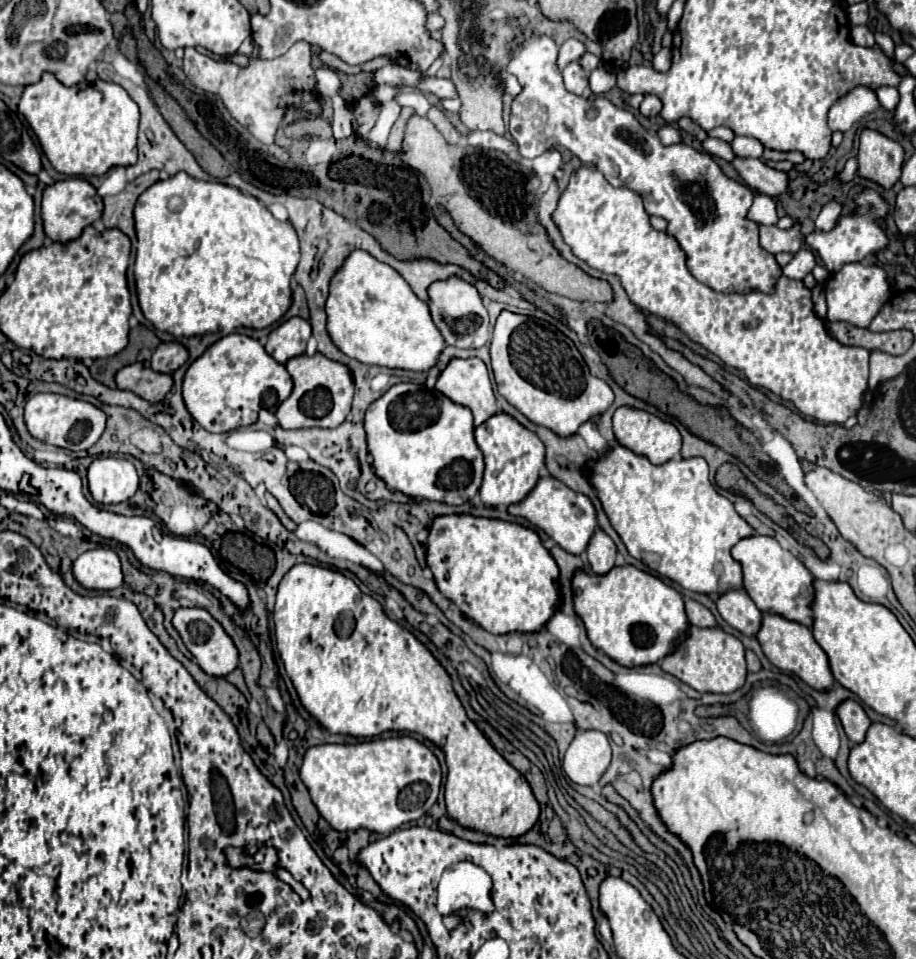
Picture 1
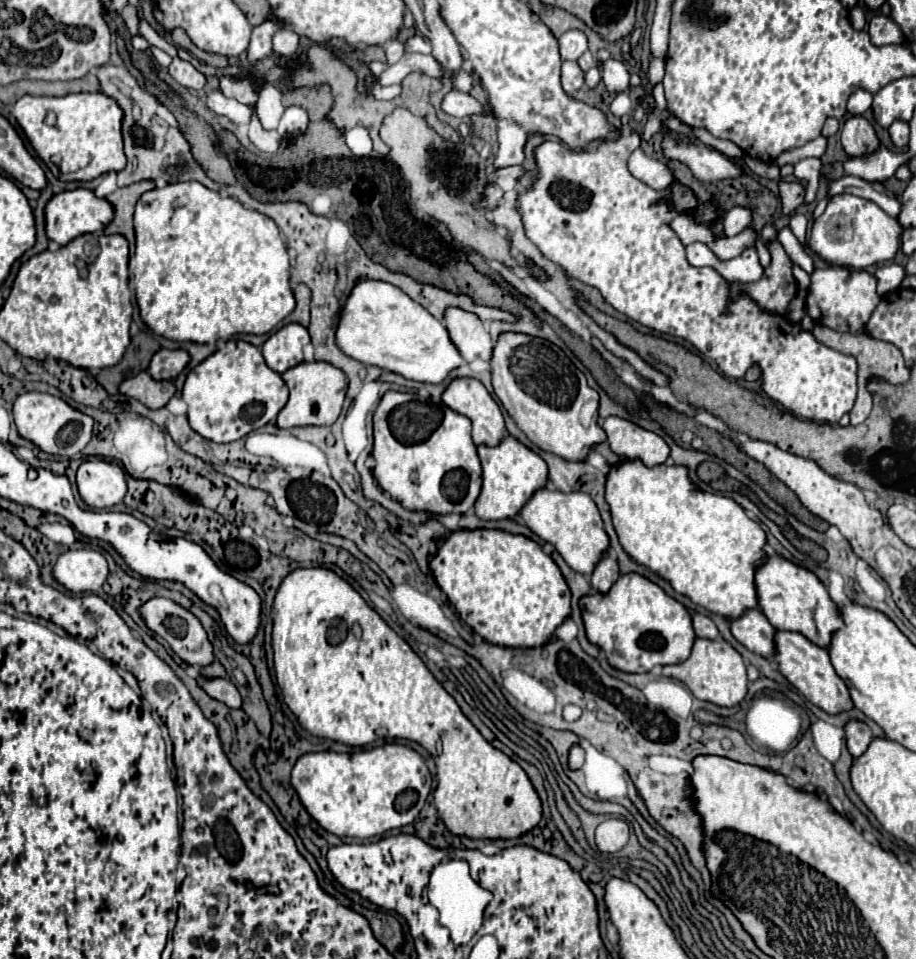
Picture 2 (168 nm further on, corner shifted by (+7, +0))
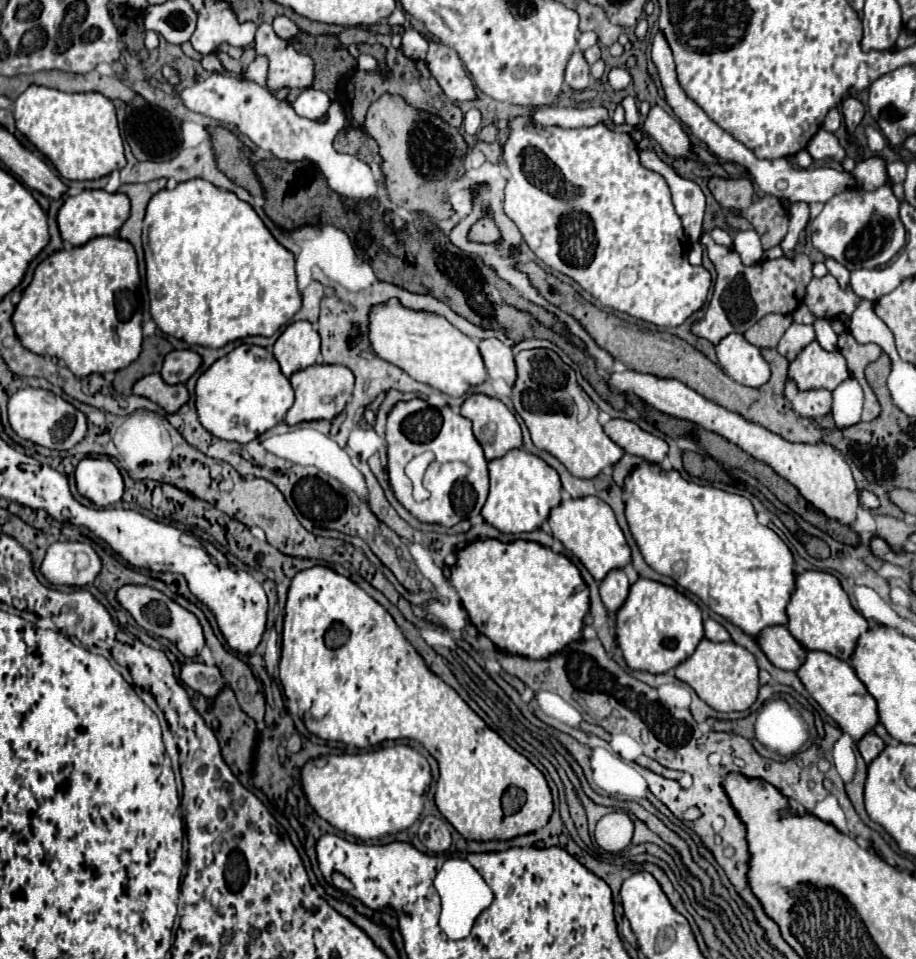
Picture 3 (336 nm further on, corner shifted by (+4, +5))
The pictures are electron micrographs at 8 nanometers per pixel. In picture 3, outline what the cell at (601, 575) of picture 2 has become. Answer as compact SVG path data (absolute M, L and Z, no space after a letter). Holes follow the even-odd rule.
M622 568L610 570L606 574L606 578L600 582L600 596L602 596L602 602L608 608L608 612L614 614L624 604L624 600L628 596L628 586L630 586L630 582Z

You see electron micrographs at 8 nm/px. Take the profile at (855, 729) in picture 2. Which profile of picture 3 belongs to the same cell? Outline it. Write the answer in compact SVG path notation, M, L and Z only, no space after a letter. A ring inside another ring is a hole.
M874 732L864 734L864 738L860 738L856 744L858 744L858 750L860 750L862 758L866 760L866 764L870 764L882 752L882 748L884 748L884 742Z

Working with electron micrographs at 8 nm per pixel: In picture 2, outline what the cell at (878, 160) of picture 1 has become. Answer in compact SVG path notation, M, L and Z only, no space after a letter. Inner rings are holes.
M855 115L855 117L849 117L843 125L841 145L847 155L863 157L863 155L873 153L879 147L879 141L871 123L865 117Z

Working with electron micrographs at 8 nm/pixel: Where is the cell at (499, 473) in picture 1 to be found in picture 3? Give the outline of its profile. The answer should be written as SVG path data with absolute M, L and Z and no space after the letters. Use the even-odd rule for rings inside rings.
M522 448L510 450L502 458L488 462L490 470L490 494L482 508L482 516L488 524L496 526L500 532L516 534L540 528L548 518L548 512L560 504L560 478L552 466L542 458L528 454Z

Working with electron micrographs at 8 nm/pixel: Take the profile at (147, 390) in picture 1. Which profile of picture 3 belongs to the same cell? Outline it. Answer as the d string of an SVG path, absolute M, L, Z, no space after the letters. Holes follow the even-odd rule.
M148 374L144 378L140 378L134 384L134 394L150 398L152 402L160 404L166 412L176 412L182 404L188 402L188 390L184 384L176 384L170 386L166 384L160 374Z

